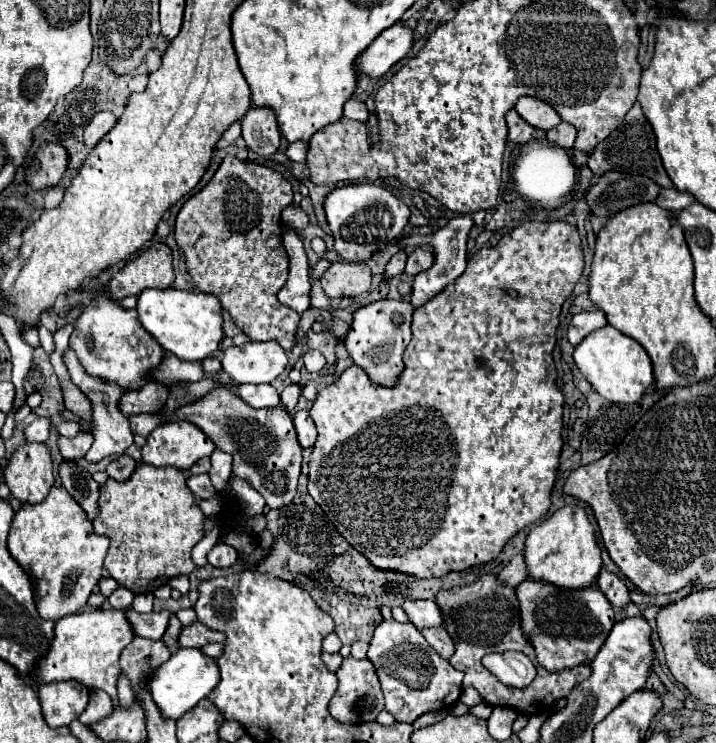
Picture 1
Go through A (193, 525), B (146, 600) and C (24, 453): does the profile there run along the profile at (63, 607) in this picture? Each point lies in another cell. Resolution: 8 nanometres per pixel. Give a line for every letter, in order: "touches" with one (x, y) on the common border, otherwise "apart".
A: touches (104, 536)
B: apart
C: touches (42, 499)

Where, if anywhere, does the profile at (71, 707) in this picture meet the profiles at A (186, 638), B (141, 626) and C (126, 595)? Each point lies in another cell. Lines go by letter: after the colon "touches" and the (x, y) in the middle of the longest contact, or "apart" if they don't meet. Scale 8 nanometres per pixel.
A: apart
B: apart
C: apart

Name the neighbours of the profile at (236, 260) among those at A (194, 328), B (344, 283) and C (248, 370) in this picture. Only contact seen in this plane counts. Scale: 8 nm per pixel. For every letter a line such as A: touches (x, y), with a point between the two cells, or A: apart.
A: touches (211, 293)
B: apart
C: touches (271, 340)

